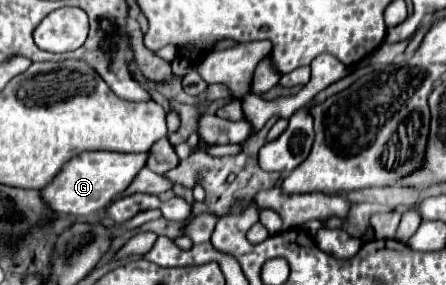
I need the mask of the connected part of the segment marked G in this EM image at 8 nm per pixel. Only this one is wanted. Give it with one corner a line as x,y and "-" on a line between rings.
107,150
81,152
63,164
61,172
57,172
47,188
41,190
41,198
55,214
71,214
81,218
99,212
131,184
133,176
145,166
145,156
147,154
119,154

